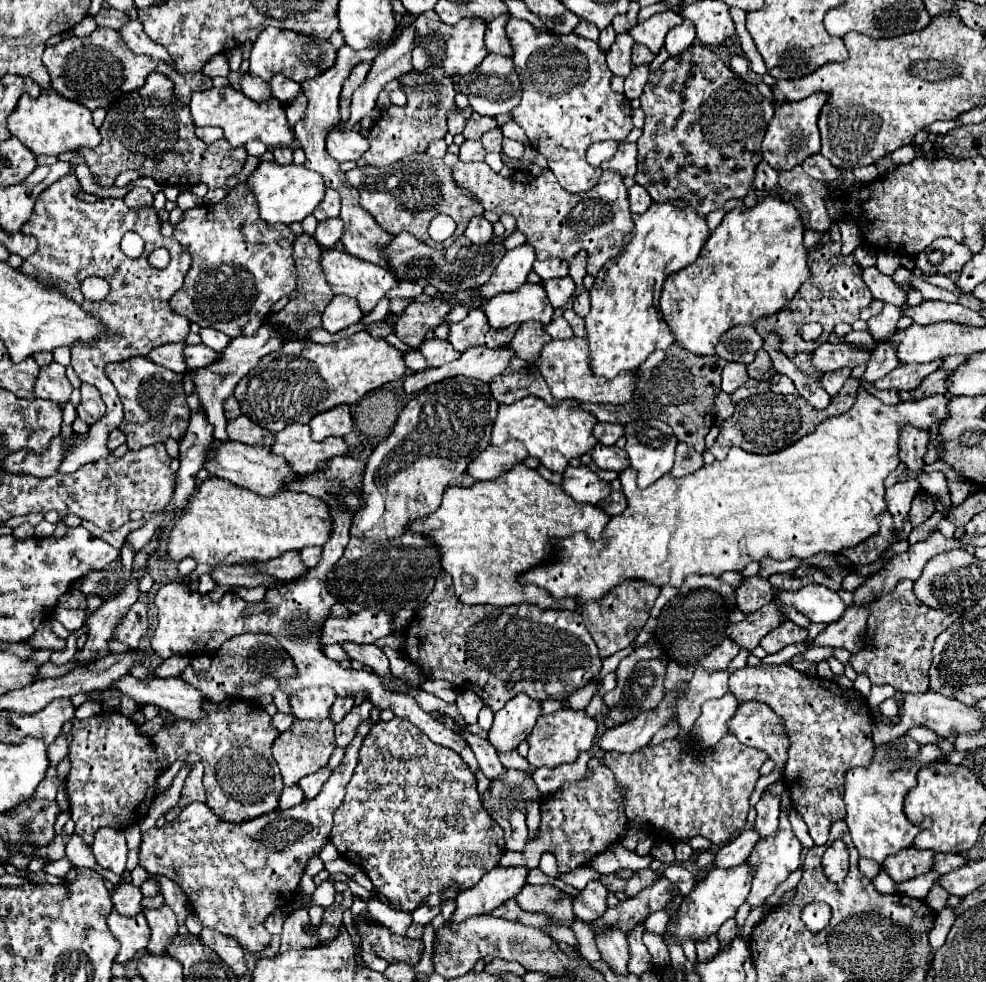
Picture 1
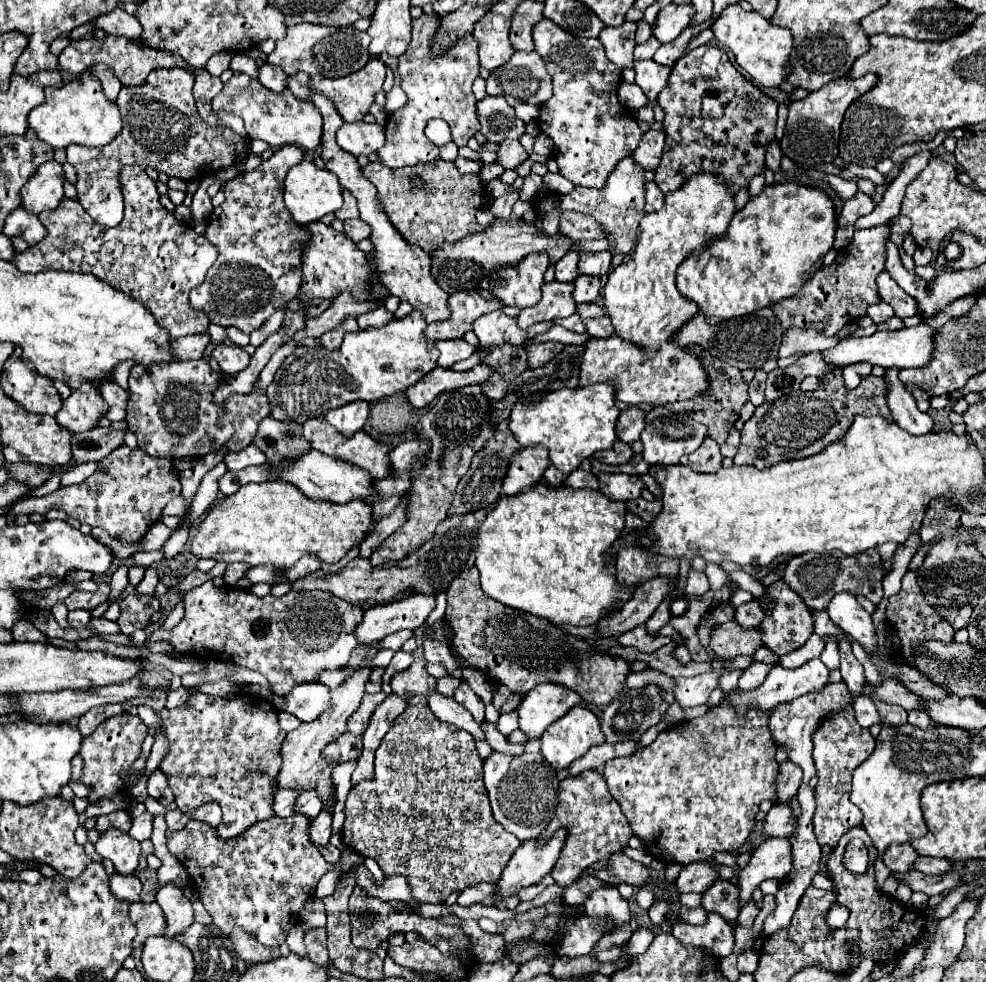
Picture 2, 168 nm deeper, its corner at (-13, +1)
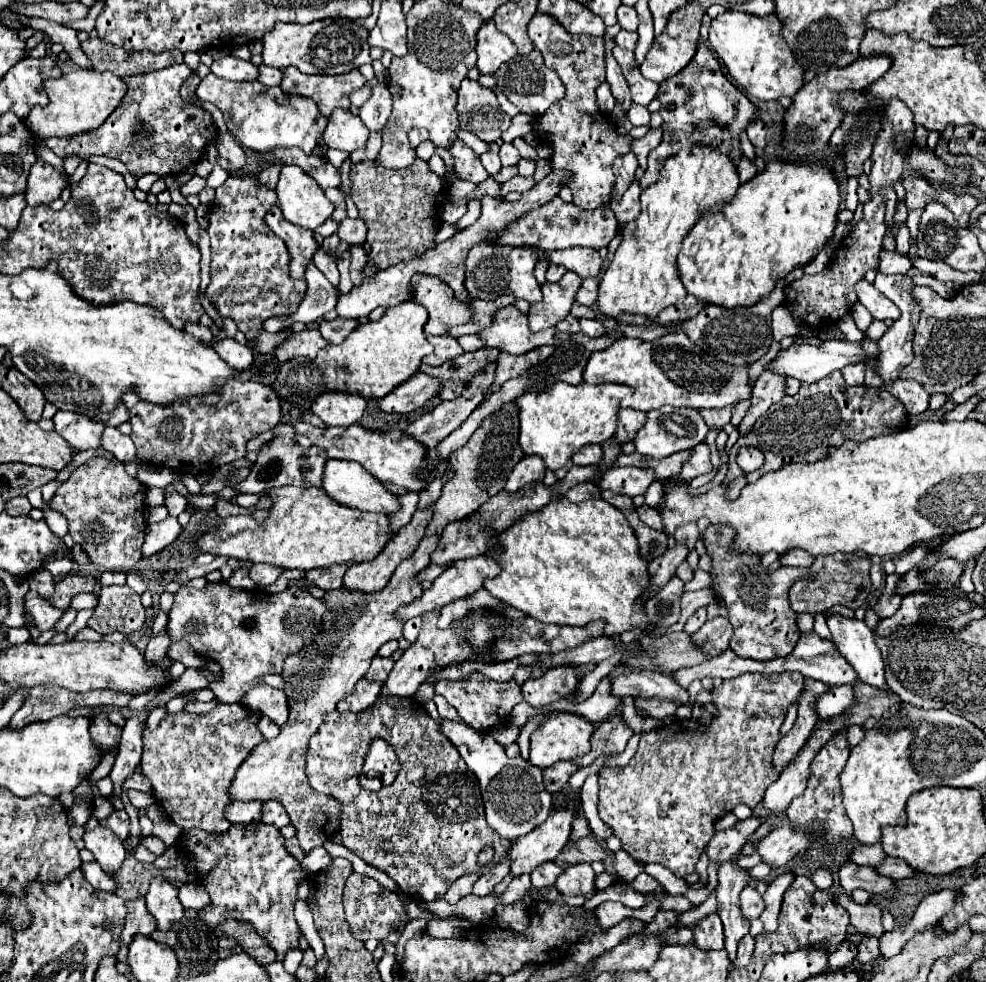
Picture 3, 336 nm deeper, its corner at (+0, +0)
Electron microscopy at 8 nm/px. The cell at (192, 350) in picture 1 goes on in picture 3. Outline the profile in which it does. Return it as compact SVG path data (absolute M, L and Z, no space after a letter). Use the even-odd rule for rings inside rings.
M223 339L213 347L233 369L249 369L255 363L253 351L247 345L239 345L235 339Z

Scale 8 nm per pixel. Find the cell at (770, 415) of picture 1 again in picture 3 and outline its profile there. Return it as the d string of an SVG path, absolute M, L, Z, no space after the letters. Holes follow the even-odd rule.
M841 371L827 375L819 383L801 385L799 393L793 397L783 397L779 403L771 405L771 409L757 419L753 431L741 437L729 455L729 471L727 481L737 477L747 477L749 483L755 483L767 471L777 471L789 463L815 463L829 455L833 447L843 445L845 441L867 441L871 437L903 431L907 427L907 411L891 393L883 387L873 389L867 385L851 387L845 383ZM741 447L757 447L765 455L765 463L761 469L753 473L743 473L735 461Z

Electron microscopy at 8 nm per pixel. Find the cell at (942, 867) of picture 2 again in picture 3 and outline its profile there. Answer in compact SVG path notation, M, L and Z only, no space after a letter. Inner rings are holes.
M885 857L883 863L879 863L879 867L875 867L875 871L883 877L891 877L891 879L905 879L915 875L915 871L911 867L905 865L905 861L901 859L893 859L893 857Z

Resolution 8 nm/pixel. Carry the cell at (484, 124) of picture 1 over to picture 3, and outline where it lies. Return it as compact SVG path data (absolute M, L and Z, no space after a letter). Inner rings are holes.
M465 77L459 87L455 109L459 113L459 127L475 133L487 143L497 141L511 125L511 117L501 111L495 93L469 77Z

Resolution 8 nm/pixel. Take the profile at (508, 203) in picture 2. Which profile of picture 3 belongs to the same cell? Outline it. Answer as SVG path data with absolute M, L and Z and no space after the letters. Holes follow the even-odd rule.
M515 175L513 179L509 179L509 181L503 183L503 187L501 187L501 199L503 199L507 193L511 193L511 191L525 193L525 191L529 191L533 185L535 185L535 179L533 179L533 177L521 177L521 175Z

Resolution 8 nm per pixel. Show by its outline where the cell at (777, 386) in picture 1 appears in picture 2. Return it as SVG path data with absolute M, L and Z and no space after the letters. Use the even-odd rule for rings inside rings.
M814 328L810 330L788 330L780 344L780 356L802 356L812 350L827 350L840 342L838 336L827 337Z

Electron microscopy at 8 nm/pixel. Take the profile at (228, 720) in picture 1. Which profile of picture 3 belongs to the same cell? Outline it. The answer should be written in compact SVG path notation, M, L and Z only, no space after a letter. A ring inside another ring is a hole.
M219 703L211 713L197 715L179 711L163 717L155 731L143 729L141 773L149 777L153 785L153 795L177 827L181 827L183 831L203 829L207 833L225 833L231 827L231 823L223 817L225 807L231 803L229 785L251 749L263 741L263 735L257 729L257 721L259 715L251 713L251 709L247 709L245 705Z

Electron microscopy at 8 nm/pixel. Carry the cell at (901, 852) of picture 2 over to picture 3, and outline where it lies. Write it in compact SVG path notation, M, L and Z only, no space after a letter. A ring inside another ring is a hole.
M879 843L875 845L857 845L851 853L847 853L849 859L855 863L855 865L869 865L869 867L875 867L879 865L883 859L885 859L885 853L883 853L883 847Z

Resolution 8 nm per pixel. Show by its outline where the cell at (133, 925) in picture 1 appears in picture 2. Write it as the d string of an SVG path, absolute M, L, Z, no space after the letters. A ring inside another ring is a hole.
M156 902L130 904L130 920L138 930L138 934L134 938L134 948L142 948L146 938L162 936L166 930L166 920L164 920L162 908Z

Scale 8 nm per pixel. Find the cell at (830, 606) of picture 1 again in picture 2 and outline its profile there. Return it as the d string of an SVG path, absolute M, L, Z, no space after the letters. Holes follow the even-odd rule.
M848 592L836 594L828 608L826 608L830 620L838 624L846 634L856 638L866 652L876 650L876 636L874 636L874 624L870 614L856 602L856 596L848 596Z

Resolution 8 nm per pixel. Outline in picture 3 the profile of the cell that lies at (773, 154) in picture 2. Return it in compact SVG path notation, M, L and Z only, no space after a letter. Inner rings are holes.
M755 119L751 121L751 125L747 125L747 135L749 135L749 141L755 145L755 147L765 147L765 133L767 133L767 127L761 119Z

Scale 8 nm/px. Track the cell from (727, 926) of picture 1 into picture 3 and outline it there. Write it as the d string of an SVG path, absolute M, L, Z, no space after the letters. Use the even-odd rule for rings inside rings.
M745 887L741 893L741 909L747 919L757 919L763 913L763 897L755 887Z

